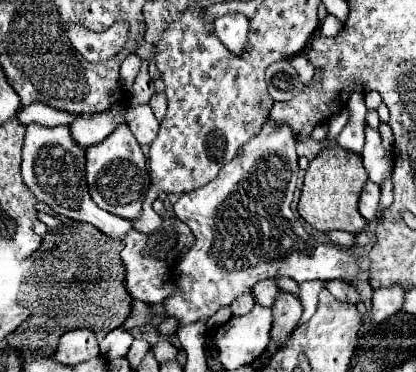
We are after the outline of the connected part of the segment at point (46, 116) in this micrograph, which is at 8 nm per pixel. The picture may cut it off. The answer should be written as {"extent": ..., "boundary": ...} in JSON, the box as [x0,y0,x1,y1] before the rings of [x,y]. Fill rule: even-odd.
{"extent":[17,104,75,128],"boundary":[[[29,104],[25,108],[21,108],[17,112],[17,120],[23,124],[23,126],[29,126],[31,122],[37,122],[45,128],[53,128],[53,126],[61,126],[61,124],[69,124],[75,116],[69,116],[67,112],[59,112],[55,108],[49,108],[45,104]]]}

